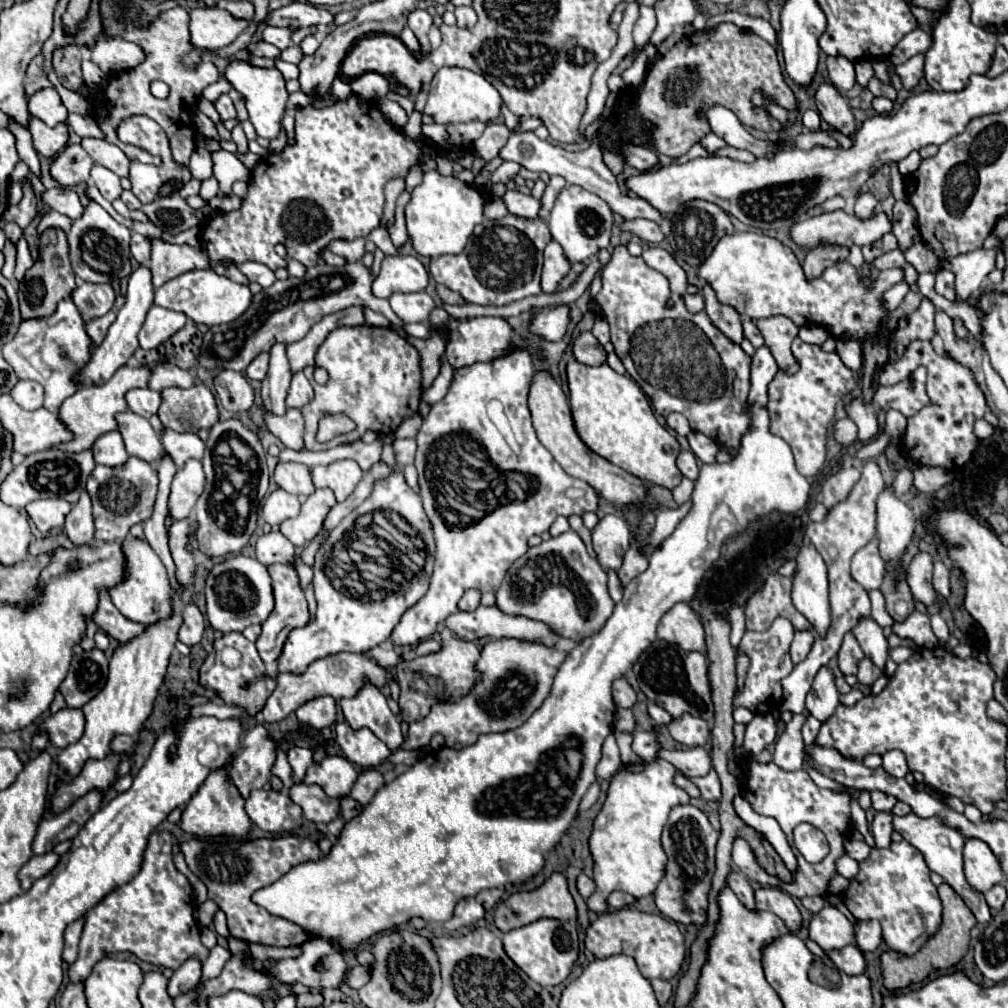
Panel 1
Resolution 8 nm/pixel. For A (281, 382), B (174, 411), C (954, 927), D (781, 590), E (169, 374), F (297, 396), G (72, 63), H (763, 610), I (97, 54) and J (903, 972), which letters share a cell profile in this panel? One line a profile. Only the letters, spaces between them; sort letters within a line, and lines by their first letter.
A
B
C J
D H
E
F
G
I

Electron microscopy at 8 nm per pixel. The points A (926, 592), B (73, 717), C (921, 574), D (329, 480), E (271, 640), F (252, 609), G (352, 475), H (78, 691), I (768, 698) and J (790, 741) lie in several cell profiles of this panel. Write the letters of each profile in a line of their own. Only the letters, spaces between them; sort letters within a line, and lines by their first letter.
A C
B
D G
E
F
H
I
J

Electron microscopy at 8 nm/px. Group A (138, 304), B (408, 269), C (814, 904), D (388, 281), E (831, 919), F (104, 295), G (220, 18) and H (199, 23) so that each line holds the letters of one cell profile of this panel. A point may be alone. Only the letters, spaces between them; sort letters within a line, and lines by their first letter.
A
B D
C
E
F
G H

